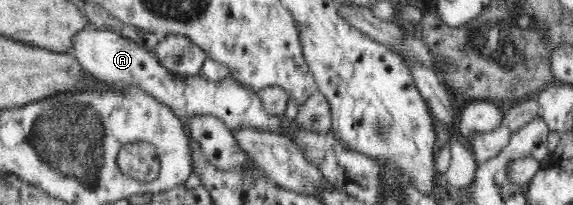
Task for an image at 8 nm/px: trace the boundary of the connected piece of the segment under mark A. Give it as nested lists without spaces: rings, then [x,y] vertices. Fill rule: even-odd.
[[[86,28],[74,35],[74,46],[71,54],[83,64],[83,69],[102,81],[135,86],[143,93],[151,95],[155,100],[169,106],[183,122],[185,132],[189,134],[188,123],[191,117],[211,114],[223,125],[235,133],[243,128],[267,130],[267,133],[287,136],[293,139],[295,129],[299,125],[286,115],[271,115],[263,107],[261,98],[256,91],[241,85],[233,77],[217,82],[209,81],[201,75],[175,75],[153,53],[152,49],[143,48],[137,42],[116,34],[111,30]]]

